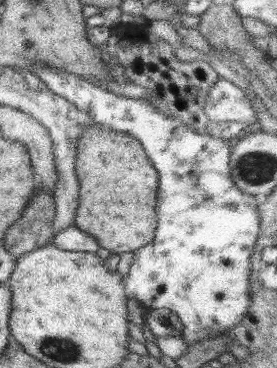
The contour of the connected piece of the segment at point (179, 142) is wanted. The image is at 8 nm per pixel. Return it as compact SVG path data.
M40 64L40 66L32 66L30 70L37 78L40 78L46 88L52 91L54 94L61 96L64 100L73 104L80 110L80 112L86 112L95 124L110 128L112 131L119 133L127 133L131 135L136 140L138 140L148 156L148 160L152 162L152 168L156 170L158 174L158 196L156 196L156 228L154 231L154 236L150 243L145 244L140 248L136 248L132 251L132 261L130 261L130 269L124 279L123 292L127 299L132 299L136 301L139 305L146 309L156 309L162 308L165 310L170 310L176 319L182 324L182 340L185 343L186 348L193 343L207 340L212 337L218 336L218 334L229 334L229 329L236 327L240 320L247 313L247 309L250 305L250 290L249 290L249 277L254 275L252 270L251 254L254 248L254 242L256 242L258 228L260 228L260 219L258 219L258 209L256 209L256 200L252 195L246 194L232 181L230 177L230 167L228 166L228 156L230 156L230 150L232 142L228 140L222 140L220 138L211 137L208 135L202 135L194 127L188 127L184 125L180 119L172 117L170 115L164 115L160 111L156 111L146 99L134 99L125 97L122 95L114 94L112 91L106 91L102 89L101 86L96 86L89 81L83 80L82 78L73 76L72 74L67 74L68 72L62 72L58 68L50 68L46 64Z

